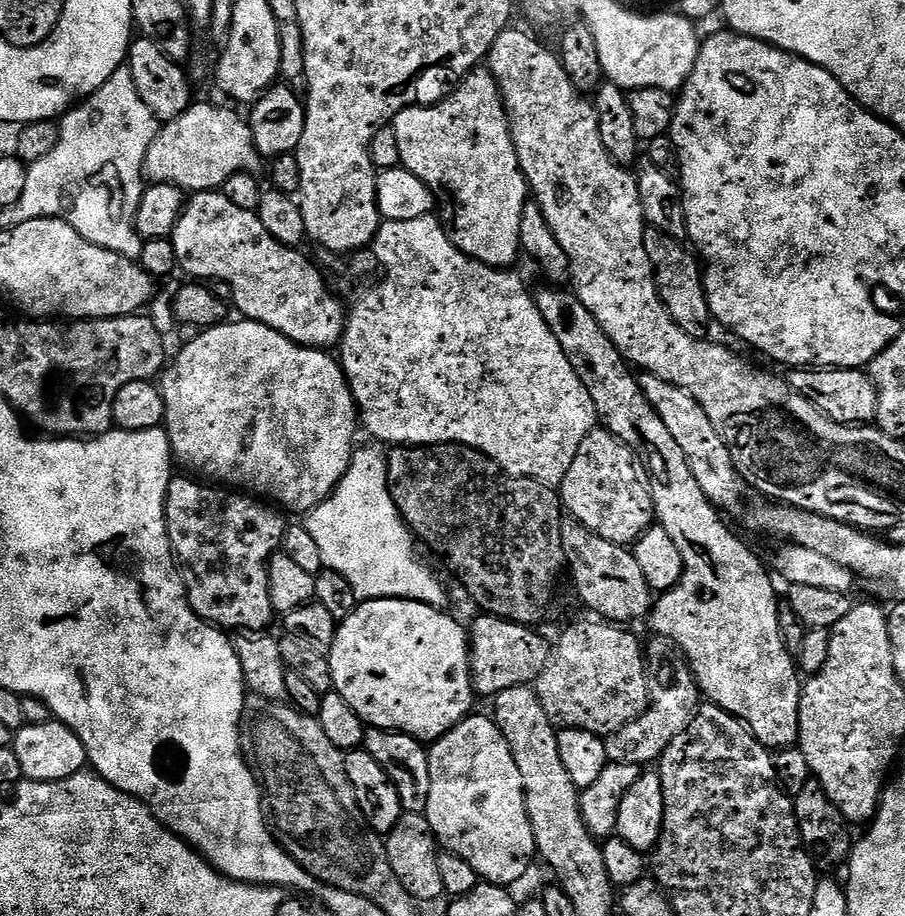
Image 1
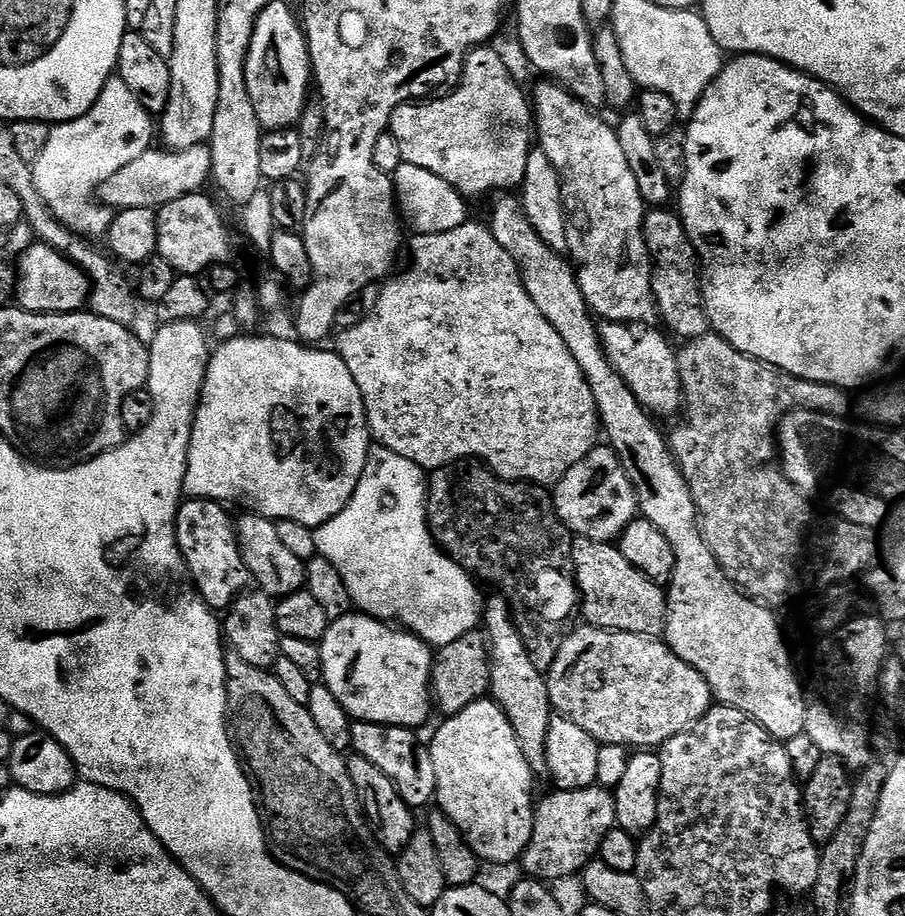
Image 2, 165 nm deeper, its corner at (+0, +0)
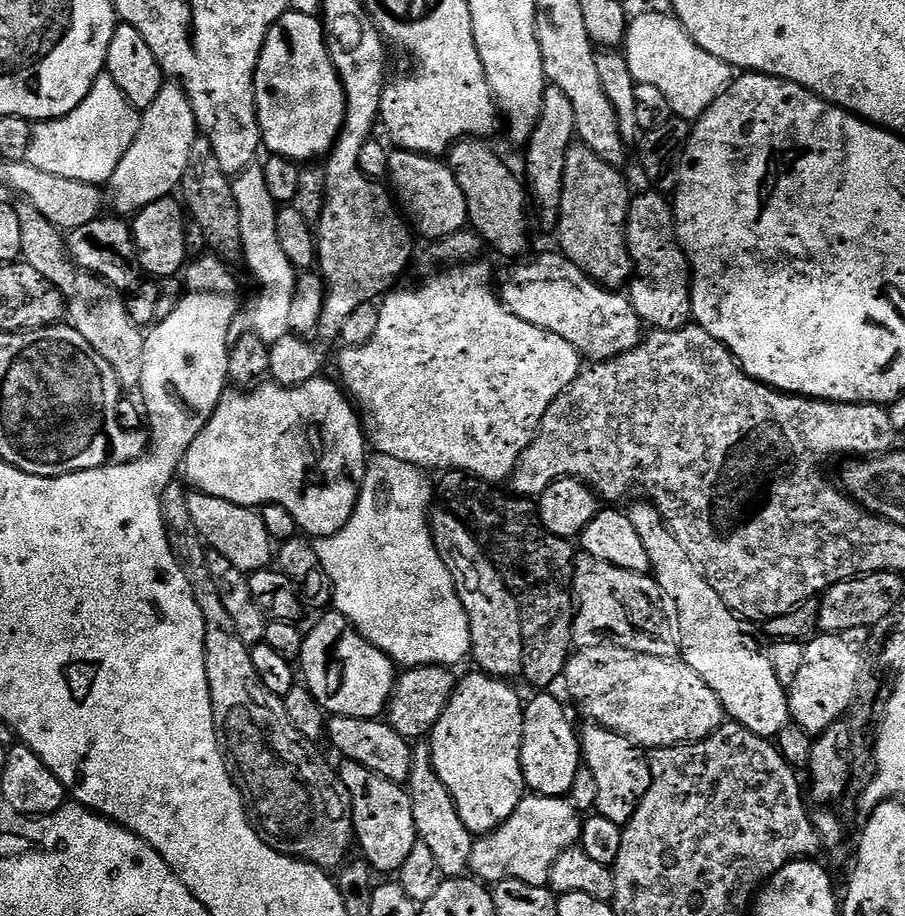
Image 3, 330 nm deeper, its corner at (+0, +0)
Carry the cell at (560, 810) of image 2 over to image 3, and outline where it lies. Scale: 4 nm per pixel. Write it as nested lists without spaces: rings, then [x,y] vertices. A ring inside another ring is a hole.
[[[525,795],[501,828],[473,843],[468,863],[471,875],[488,886],[501,884],[503,880],[517,880],[543,888],[548,884],[554,862],[558,862],[568,848],[577,847],[581,827],[581,813],[577,812],[571,799]]]

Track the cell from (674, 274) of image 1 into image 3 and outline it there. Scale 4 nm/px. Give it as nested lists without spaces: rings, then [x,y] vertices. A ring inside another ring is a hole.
[[[655,190],[647,191],[641,196],[633,195],[628,205],[624,233],[634,275],[627,285],[626,295],[641,325],[657,332],[673,332],[693,323],[692,278],[688,260],[676,237],[676,214],[669,197]]]

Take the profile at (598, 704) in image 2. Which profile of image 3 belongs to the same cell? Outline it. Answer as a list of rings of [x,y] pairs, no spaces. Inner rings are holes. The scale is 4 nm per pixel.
[[[576,655],[569,659],[562,677],[564,692],[572,699],[571,707],[576,707],[595,727],[618,734],[641,750],[697,744],[713,736],[725,723],[720,699],[683,659],[634,656],[622,665],[603,667],[598,662],[591,664],[584,657],[587,655]]]

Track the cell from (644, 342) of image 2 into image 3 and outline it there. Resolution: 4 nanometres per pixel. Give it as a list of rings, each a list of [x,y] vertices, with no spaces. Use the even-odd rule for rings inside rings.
[[[559,251],[544,252],[527,260],[520,262],[525,264],[518,265],[498,288],[500,303],[510,314],[530,322],[530,326],[554,333],[588,362],[612,360],[639,346],[642,325],[627,295],[597,284]]]

